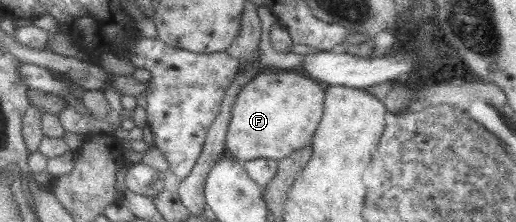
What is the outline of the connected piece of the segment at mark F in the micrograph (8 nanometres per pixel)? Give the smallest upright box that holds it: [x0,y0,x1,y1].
[225,70,329,162]

